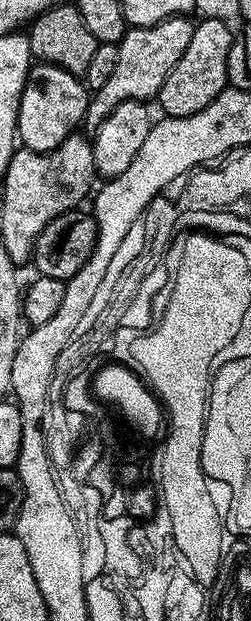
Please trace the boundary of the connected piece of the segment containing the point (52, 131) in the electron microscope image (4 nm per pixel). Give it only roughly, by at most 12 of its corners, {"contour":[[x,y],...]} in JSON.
{"contour":[[36,63],[16,112],[23,148],[54,151],[81,128],[77,74]]}

